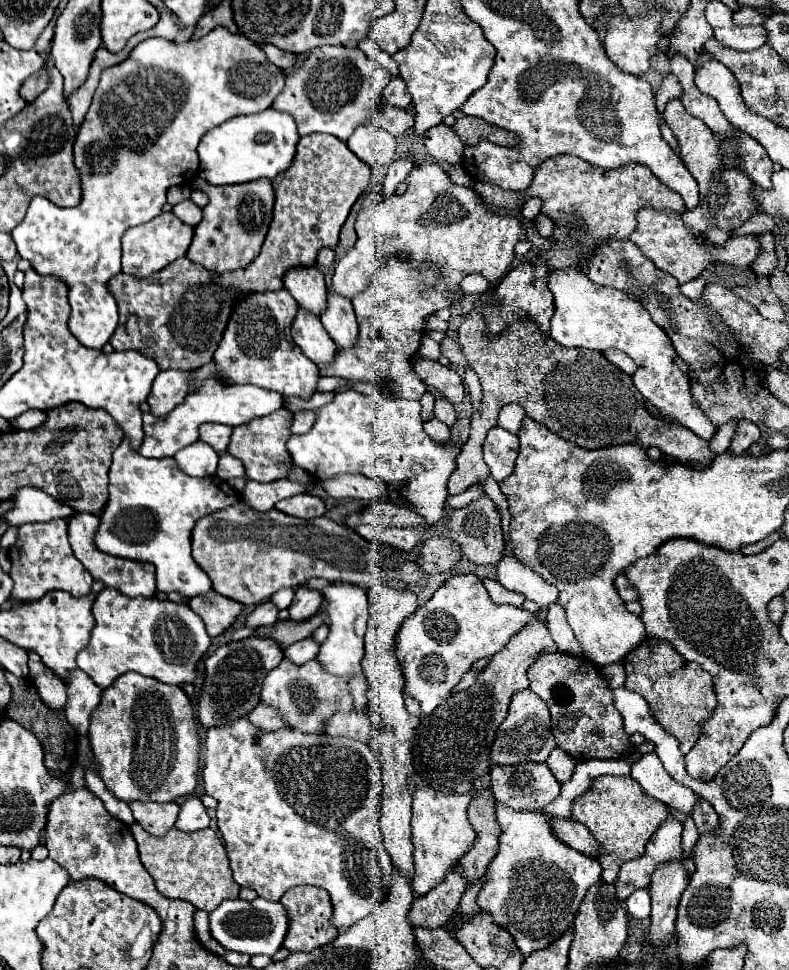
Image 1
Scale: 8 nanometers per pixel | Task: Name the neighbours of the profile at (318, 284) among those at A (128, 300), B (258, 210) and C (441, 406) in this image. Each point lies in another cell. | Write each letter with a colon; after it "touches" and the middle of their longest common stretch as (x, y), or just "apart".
A: touches (294, 267)
B: apart
C: apart

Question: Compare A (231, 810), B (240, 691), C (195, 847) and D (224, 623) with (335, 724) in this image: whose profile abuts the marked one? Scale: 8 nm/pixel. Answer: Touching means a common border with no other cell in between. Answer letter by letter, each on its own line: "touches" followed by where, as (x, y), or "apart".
A: touches (346, 736)
B: apart
C: apart
D: apart

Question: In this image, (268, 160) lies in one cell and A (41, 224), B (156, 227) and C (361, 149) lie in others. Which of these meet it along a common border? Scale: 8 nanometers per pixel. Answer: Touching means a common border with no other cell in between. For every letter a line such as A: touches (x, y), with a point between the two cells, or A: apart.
A: touches (219, 124)
B: apart
C: apart

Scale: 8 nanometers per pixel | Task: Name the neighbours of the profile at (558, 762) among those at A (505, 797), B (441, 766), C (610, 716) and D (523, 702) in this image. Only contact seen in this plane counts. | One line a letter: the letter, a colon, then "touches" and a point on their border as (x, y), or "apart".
A: touches (552, 773)
B: apart
C: touches (567, 753)
D: touches (549, 754)

